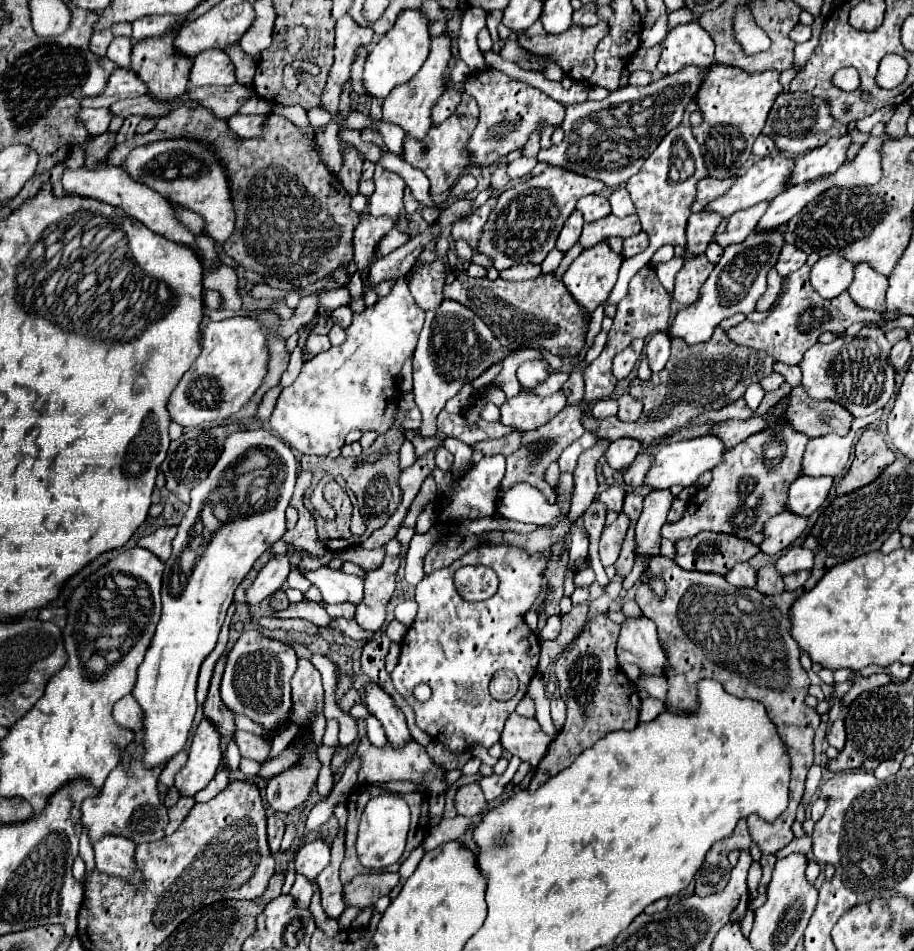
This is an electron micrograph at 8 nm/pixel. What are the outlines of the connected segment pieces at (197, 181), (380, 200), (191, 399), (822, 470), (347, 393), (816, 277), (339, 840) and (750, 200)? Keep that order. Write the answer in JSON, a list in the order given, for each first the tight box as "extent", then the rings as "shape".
[{"extent":[120,139,236,244],"shape":[[[170,139],[168,143],[150,143],[134,149],[120,165],[134,181],[154,189],[166,197],[172,205],[180,205],[198,213],[204,219],[204,233],[223,244],[232,233],[236,213],[232,211],[232,199],[228,195],[228,181],[224,179],[224,167],[216,163],[216,155],[202,143],[184,143],[184,139]]]},{"extent":[370,167,404,219],"shape":[[[376,167],[374,173],[375,189],[370,197],[370,213],[372,215],[390,215],[392,219],[404,211],[402,191],[404,183],[400,175],[388,171],[386,167]]]},{"extent":[168,317,266,427],"shape":[[[232,317],[218,323],[208,323],[200,335],[202,351],[182,377],[168,399],[170,419],[182,427],[224,421],[238,413],[260,387],[266,375],[266,335],[264,325],[252,317]]]},{"extent":[800,408,883,477],"shape":[[[883,408],[867,417],[854,418],[851,430],[846,437],[826,435],[824,439],[810,439],[806,445],[804,457],[802,457],[800,475],[838,477],[848,463],[850,447],[853,445],[856,429],[865,428],[879,419],[882,414]]]},{"extent":[270,279,424,455],"shape":[[[398,279],[390,295],[354,315],[344,345],[330,347],[304,363],[298,379],[278,397],[270,417],[272,429],[304,455],[328,455],[340,449],[352,429],[386,433],[394,425],[400,401],[400,391],[392,379],[400,375],[406,357],[414,353],[422,325],[424,311],[412,299],[408,283]]]},{"extent":[810,255,854,299],"shape":[[[828,255],[824,259],[818,259],[818,263],[812,267],[810,273],[812,287],[824,299],[838,297],[842,291],[850,287],[852,279],[854,279],[854,265],[840,255]]]},{"extent":[316,833,346,918],"shape":[[[340,833],[332,845],[330,863],[316,879],[316,883],[320,887],[320,895],[322,895],[322,907],[331,918],[333,918],[333,912],[343,912],[346,908],[342,897],[343,884],[338,877],[342,859],[344,859],[344,835]]]},{"extent":[704,153,792,217],"shape":[[[772,153],[764,159],[760,159],[758,163],[754,163],[742,177],[738,177],[734,181],[734,185],[720,197],[720,199],[714,199],[710,201],[704,211],[708,213],[720,213],[724,217],[730,217],[734,215],[736,211],[742,211],[742,209],[748,209],[760,201],[766,201],[766,199],[774,199],[776,195],[780,195],[780,191],[784,191],[784,179],[788,179],[788,171],[792,171],[792,159],[784,157],[782,153]]]}]

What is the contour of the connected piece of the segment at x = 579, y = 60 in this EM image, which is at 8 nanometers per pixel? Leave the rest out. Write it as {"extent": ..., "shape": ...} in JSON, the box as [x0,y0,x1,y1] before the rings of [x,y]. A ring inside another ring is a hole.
{"extent":[518,21,608,81],"shape":[[[536,21],[528,31],[518,35],[518,45],[528,51],[530,55],[548,55],[556,61],[556,65],[564,71],[566,77],[574,79],[574,81],[586,81],[588,75],[592,75],[594,71],[594,51],[598,41],[608,33],[608,23],[606,21],[598,21],[594,27],[570,27],[568,31],[560,33],[560,35],[548,35],[542,27],[540,21]]]}

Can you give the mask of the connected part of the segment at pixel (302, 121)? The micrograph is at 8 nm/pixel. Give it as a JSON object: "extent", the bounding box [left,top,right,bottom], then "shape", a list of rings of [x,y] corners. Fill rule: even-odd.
{"extent":[273,104,318,131],"shape":[[[275,104],[273,113],[286,117],[301,129],[307,129],[308,127],[311,127],[313,131],[318,129],[318,127],[310,125],[307,118],[307,111],[300,105],[278,106],[278,104]]]}

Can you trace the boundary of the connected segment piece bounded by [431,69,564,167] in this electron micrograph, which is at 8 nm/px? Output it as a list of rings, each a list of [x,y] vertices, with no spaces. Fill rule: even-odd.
[[[484,69],[484,71],[472,73],[464,81],[462,87],[446,87],[446,91],[438,97],[436,105],[432,107],[432,124],[438,125],[451,116],[464,93],[474,97],[480,107],[478,127],[474,129],[474,133],[466,145],[472,167],[488,167],[488,165],[496,163],[498,159],[506,157],[510,151],[522,149],[532,133],[542,131],[544,127],[558,127],[564,119],[564,105],[554,101],[540,89],[532,87],[524,81],[512,79],[498,69]],[[446,99],[450,101],[450,107],[446,107],[446,103],[448,103]]]

